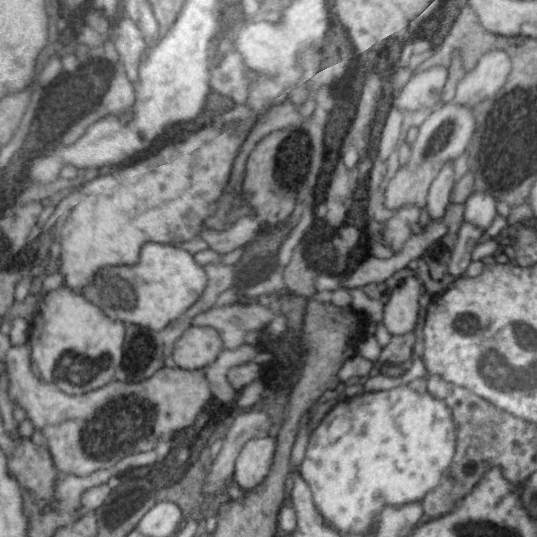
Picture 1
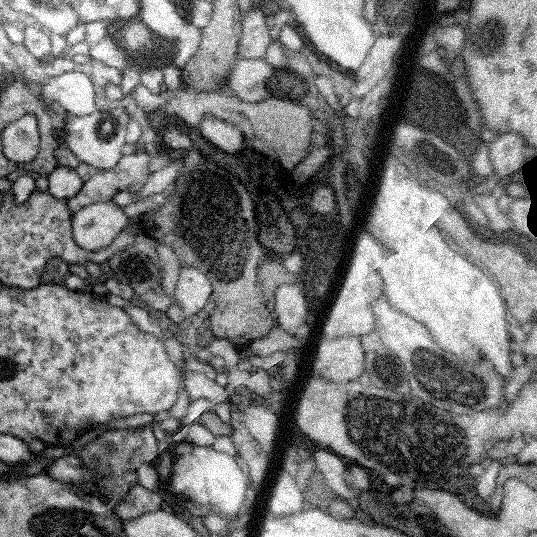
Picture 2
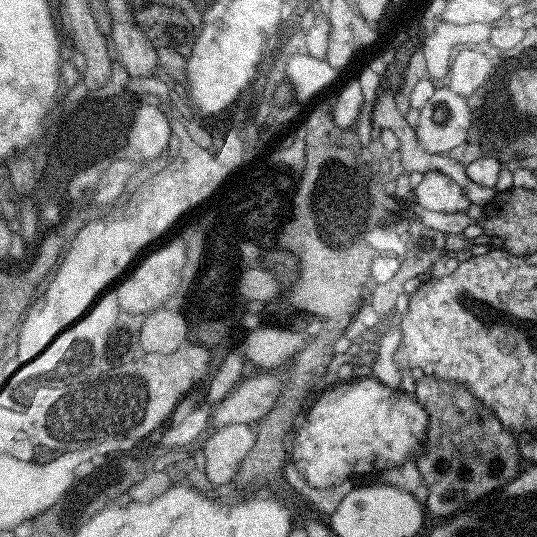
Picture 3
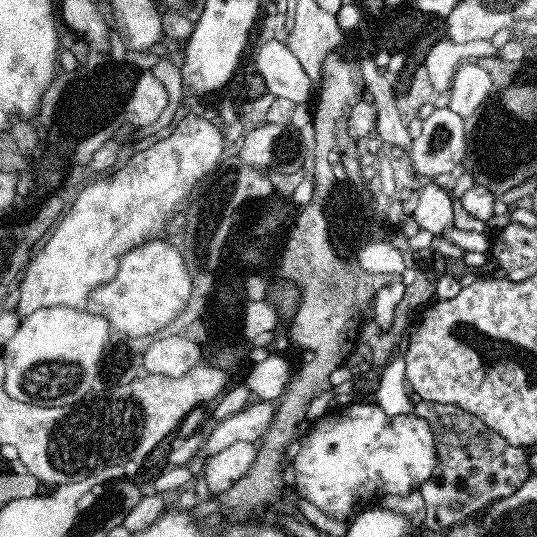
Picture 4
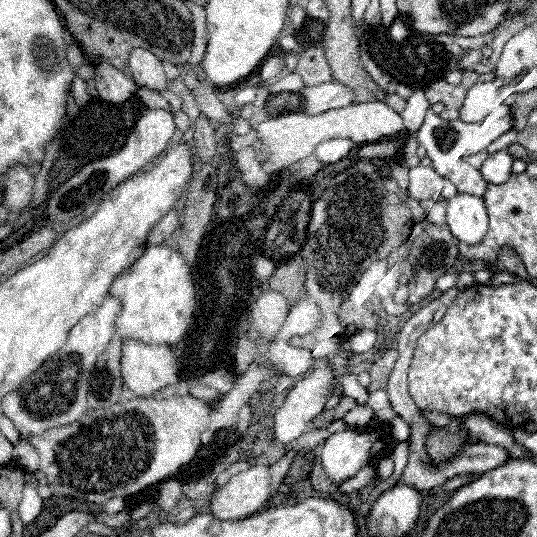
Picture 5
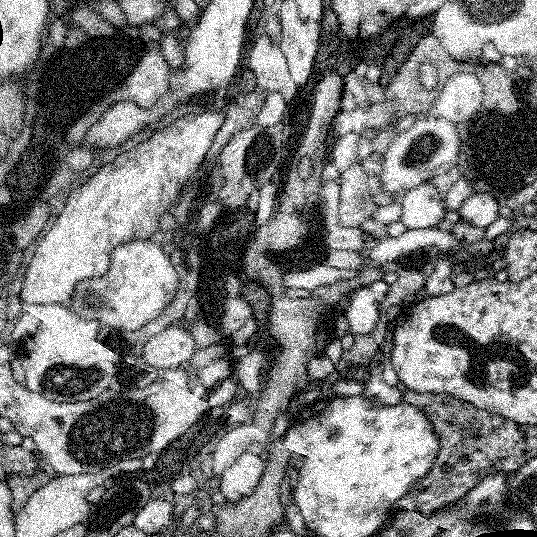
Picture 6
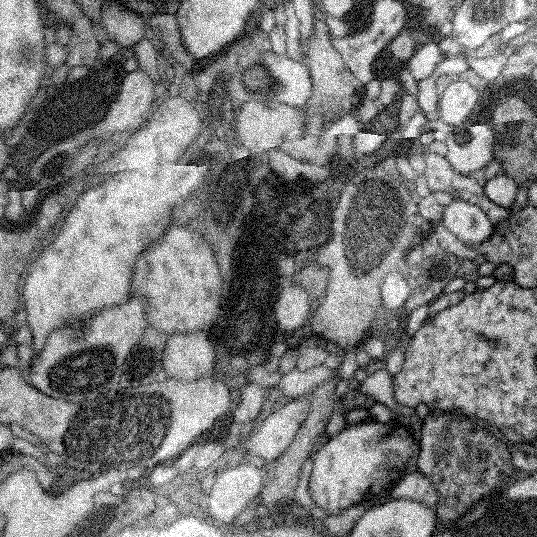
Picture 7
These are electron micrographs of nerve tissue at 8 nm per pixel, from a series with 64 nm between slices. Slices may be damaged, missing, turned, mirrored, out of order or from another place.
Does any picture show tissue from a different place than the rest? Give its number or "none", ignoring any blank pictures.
none

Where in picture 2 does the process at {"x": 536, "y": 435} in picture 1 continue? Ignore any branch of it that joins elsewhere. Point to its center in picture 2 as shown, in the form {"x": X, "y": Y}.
{"x": 123, "y": 461}

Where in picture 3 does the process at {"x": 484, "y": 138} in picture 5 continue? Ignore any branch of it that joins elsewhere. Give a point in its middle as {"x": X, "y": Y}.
{"x": 445, "y": 122}

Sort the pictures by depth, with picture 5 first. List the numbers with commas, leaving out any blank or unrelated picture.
5, 2, 7, 3, 4, 6, 1

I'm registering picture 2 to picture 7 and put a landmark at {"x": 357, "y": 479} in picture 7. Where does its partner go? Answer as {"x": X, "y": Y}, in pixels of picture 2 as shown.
{"x": 197, "y": 489}

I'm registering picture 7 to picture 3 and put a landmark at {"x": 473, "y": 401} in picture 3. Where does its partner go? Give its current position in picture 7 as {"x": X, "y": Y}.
{"x": 479, "y": 421}

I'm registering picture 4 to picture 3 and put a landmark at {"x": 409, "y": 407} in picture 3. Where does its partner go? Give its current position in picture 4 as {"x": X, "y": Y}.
{"x": 408, "y": 433}

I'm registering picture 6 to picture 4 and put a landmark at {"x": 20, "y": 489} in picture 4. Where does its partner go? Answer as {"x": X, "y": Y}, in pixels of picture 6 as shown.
{"x": 37, "y": 480}

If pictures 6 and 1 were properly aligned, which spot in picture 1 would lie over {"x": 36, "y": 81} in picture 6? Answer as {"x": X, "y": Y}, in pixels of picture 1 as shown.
{"x": 32, "y": 105}

